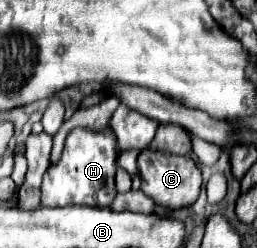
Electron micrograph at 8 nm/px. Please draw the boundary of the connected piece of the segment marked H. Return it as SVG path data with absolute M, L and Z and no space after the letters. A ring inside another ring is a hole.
M74 127L66 135L64 151L56 163L48 167L40 187L40 203L44 207L64 207L68 203L84 203L92 207L108 207L116 197L116 137L110 129L92 131Z

